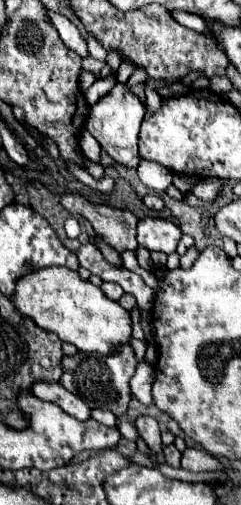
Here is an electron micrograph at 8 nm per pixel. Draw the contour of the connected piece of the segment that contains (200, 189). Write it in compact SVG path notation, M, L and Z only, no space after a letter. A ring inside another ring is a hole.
M206 177L206 179L200 179L200 181L194 185L192 193L194 193L198 199L202 199L202 201L214 201L214 199L218 197L218 193L220 193L220 187L222 187L222 181L220 181L220 179Z

